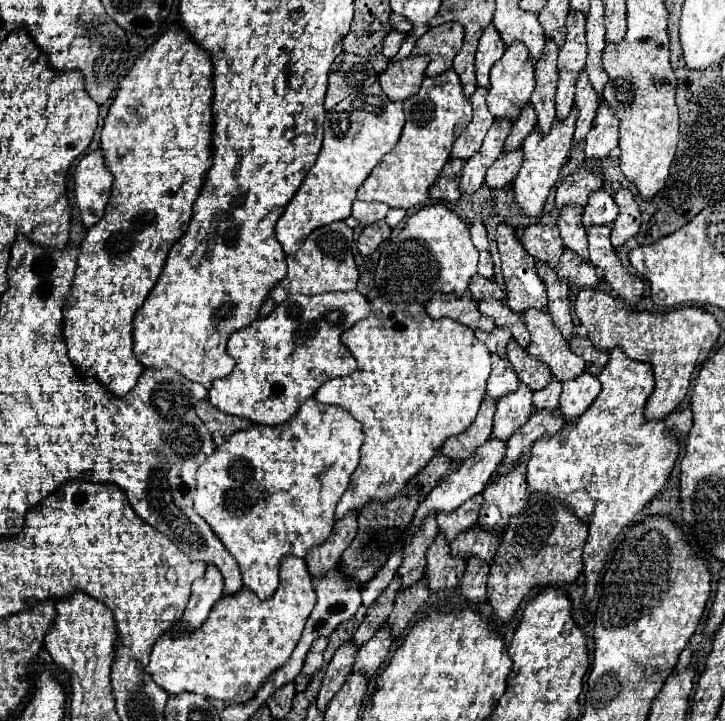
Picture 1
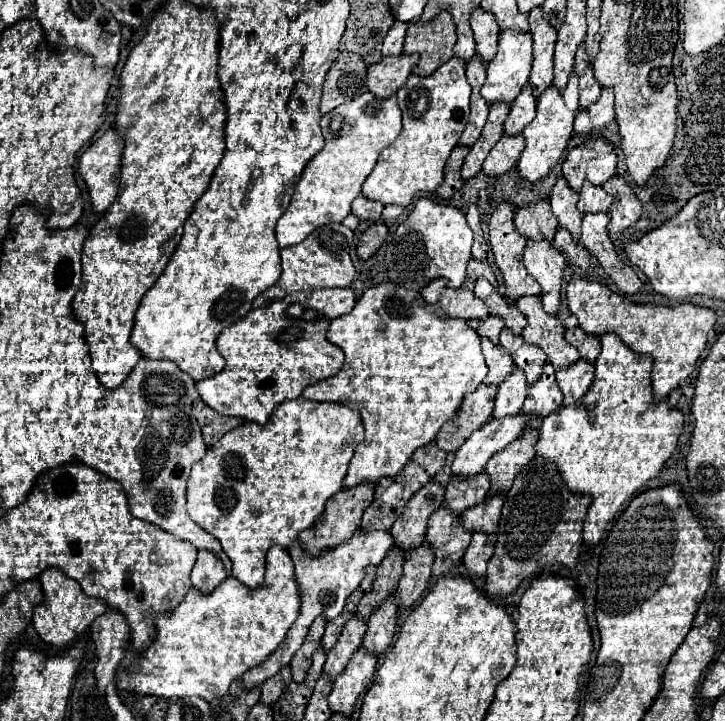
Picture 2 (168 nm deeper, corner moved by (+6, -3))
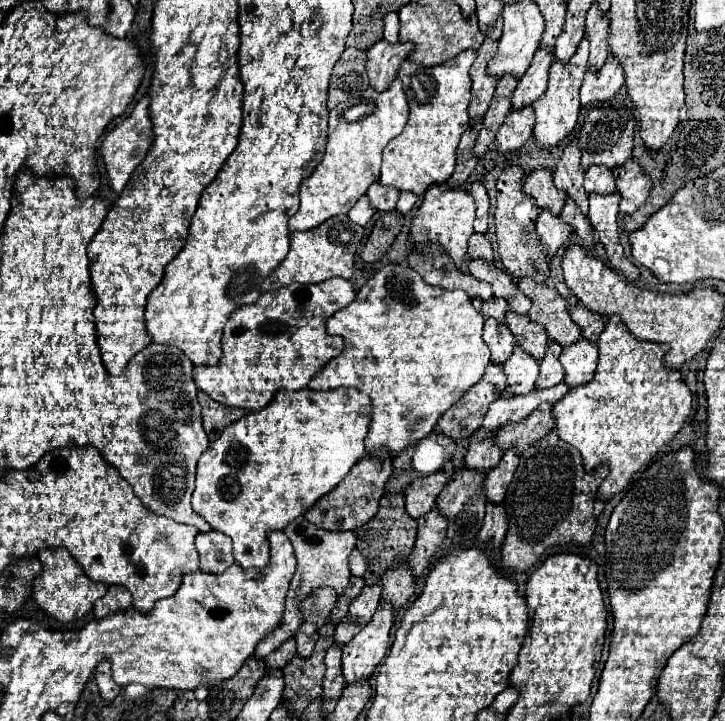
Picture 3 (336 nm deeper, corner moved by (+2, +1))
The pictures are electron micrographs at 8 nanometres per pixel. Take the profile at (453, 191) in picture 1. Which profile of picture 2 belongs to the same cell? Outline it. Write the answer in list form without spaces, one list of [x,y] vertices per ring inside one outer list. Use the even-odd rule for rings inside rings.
[[[456,146],[452,150],[452,154],[450,154],[446,166],[444,166],[444,182],[434,192],[436,196],[440,196],[440,198],[446,200],[446,198],[452,198],[460,190],[460,186],[464,184],[464,180],[460,176],[460,168],[462,168],[462,162],[464,162],[466,154],[468,154],[468,148],[466,146]]]

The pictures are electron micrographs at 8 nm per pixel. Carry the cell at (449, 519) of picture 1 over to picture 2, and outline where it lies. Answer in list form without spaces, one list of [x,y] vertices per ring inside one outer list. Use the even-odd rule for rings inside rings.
[[[478,474],[472,480],[450,480],[446,486],[446,496],[444,496],[444,504],[446,508],[454,514],[460,516],[466,508],[478,506],[484,502],[486,492],[488,492],[488,476],[486,474]]]

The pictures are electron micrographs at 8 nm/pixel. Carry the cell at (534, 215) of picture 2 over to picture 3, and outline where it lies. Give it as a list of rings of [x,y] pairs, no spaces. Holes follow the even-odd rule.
[[[550,168],[532,170],[524,180],[524,192],[528,196],[532,196],[540,208],[552,210],[552,214],[558,214],[564,206],[564,200],[566,200],[564,190],[554,186]]]

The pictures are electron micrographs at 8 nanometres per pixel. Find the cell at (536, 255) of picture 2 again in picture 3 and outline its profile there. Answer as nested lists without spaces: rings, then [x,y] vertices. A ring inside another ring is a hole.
[[[542,210],[536,222],[538,238],[542,246],[546,246],[548,254],[556,254],[562,244],[568,242],[572,228],[566,222],[560,222],[560,216],[552,214],[550,210]]]

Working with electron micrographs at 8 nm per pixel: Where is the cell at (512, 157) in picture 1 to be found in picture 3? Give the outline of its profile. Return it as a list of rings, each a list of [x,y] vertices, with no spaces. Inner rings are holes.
[[[524,106],[524,110],[512,110],[496,134],[496,142],[498,142],[496,148],[502,154],[520,148],[530,138],[532,126],[534,126],[532,106]]]

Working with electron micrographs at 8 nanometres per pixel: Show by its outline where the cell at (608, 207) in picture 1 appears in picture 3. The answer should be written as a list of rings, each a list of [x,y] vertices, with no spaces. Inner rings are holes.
[[[592,166],[586,170],[586,178],[584,178],[584,188],[588,194],[596,192],[596,194],[612,194],[616,188],[614,182],[614,174],[612,170],[608,170],[606,166]]]

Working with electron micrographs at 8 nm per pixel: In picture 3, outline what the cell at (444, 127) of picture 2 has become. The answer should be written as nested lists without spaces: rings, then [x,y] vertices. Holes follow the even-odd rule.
[[[464,50],[458,56],[454,56],[452,60],[438,64],[438,66],[422,66],[410,60],[404,60],[400,70],[398,70],[398,78],[404,84],[404,92],[410,104],[410,118],[408,124],[404,126],[402,134],[396,136],[394,140],[388,142],[388,146],[384,148],[384,162],[382,162],[382,174],[380,174],[380,182],[386,186],[394,186],[400,192],[414,192],[418,196],[422,196],[432,184],[438,182],[446,182],[456,166],[456,148],[460,142],[462,132],[468,128],[470,118],[468,118],[468,104],[470,104],[470,76],[468,70],[476,60],[476,52],[474,50]]]

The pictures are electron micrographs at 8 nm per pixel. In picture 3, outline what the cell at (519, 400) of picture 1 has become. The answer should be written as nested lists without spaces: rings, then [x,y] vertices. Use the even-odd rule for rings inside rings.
[[[518,344],[512,350],[512,356],[508,362],[504,362],[504,374],[506,374],[506,394],[528,394],[534,390],[534,382],[540,374],[538,362],[526,354]]]

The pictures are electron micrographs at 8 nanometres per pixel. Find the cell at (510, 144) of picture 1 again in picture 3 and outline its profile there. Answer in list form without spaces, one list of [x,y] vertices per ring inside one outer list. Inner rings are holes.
[[[540,46],[536,50],[536,54],[532,58],[532,64],[526,70],[524,78],[518,80],[518,86],[516,86],[514,94],[512,94],[512,108],[520,110],[520,108],[532,104],[538,96],[544,94],[552,62],[554,62],[554,52],[544,50],[544,46]]]

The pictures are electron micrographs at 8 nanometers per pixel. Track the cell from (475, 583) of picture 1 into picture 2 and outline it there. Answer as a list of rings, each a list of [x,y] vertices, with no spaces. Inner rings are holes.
[[[482,532],[472,534],[472,542],[464,554],[464,568],[476,578],[482,578],[486,574],[486,564],[494,554],[494,542],[494,536],[484,536]]]

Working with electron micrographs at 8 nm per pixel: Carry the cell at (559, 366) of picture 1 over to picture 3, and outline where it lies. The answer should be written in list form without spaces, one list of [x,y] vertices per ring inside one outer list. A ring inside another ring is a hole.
[[[522,278],[518,286],[532,300],[528,316],[534,322],[544,324],[552,340],[556,340],[562,346],[570,346],[582,336],[580,328],[570,318],[566,300],[560,296],[556,288],[550,288],[546,282],[538,284],[532,278]]]

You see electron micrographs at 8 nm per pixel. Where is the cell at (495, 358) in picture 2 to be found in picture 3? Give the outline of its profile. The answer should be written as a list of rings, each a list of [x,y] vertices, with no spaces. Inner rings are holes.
[[[486,318],[484,342],[488,344],[488,348],[492,352],[492,362],[502,364],[512,354],[516,338],[514,338],[514,334],[508,330],[508,326],[504,322],[498,322],[494,318]]]

